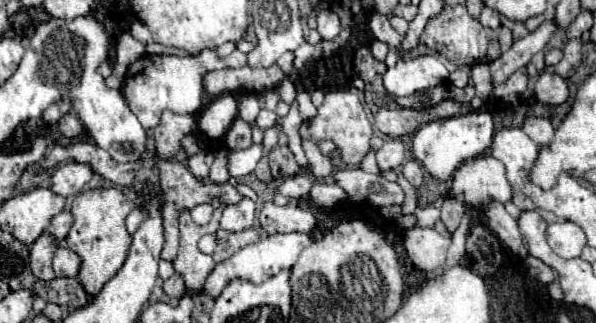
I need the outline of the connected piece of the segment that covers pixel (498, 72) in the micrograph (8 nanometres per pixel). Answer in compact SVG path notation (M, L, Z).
M545 20L535 32L517 40L507 52L503 52L495 62L489 64L493 84L505 82L513 72L523 68L537 52L541 52L545 48L545 44L557 30L559 30L559 26L555 24L555 20Z

